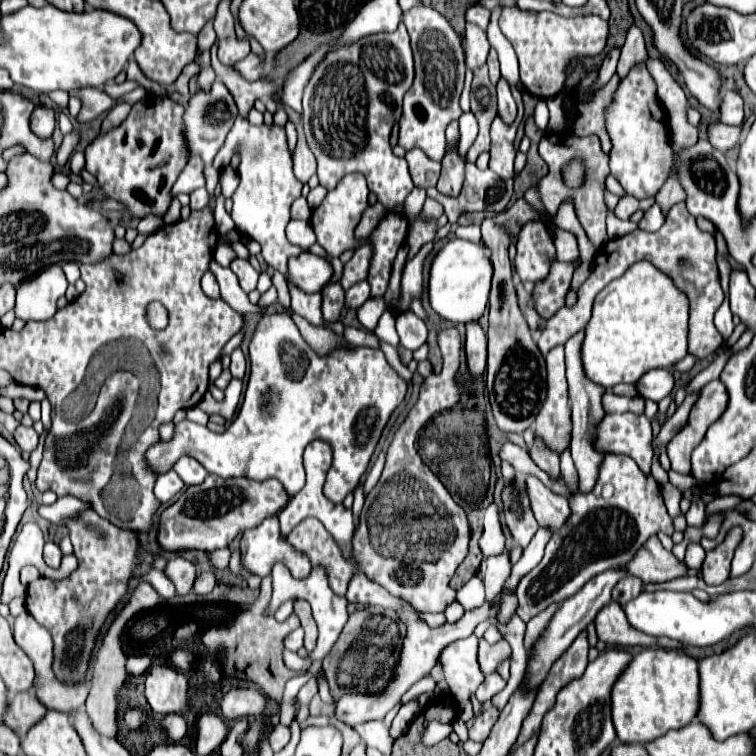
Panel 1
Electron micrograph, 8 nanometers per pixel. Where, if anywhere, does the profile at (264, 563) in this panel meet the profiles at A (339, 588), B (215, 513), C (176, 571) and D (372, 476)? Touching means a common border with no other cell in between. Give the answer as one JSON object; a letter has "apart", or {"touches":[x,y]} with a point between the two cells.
{"A":{"touches":[299,551]},"B":{"touches":[259,523]},"C":"apart","D":"apart"}

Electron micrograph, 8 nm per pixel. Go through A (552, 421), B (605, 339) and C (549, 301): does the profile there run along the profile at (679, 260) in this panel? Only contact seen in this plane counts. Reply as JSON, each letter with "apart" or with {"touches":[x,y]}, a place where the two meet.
{"A":{"touches":[553,348]},"B":{"touches":[665,274]},"C":{"touches":[555,313]}}

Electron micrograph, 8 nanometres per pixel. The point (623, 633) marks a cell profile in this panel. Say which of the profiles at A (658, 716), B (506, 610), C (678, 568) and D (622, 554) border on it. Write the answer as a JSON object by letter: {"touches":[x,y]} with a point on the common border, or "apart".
{"A":{"touches":[661,647]},"B":"apart","C":"apart","D":"apart"}

